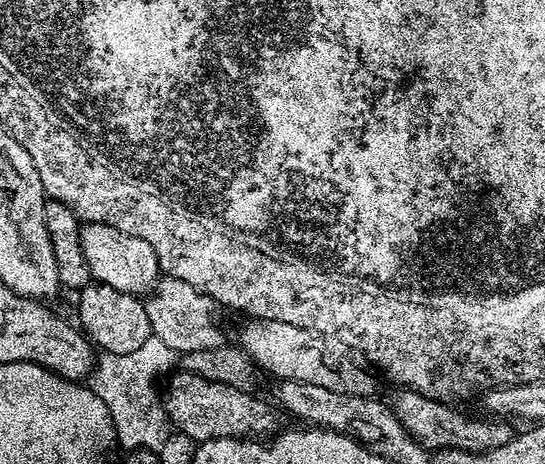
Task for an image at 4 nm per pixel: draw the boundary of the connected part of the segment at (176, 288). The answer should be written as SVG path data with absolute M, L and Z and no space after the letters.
M160 278L153 290L146 296L145 306L149 313L151 334L161 337L165 347L177 355L201 352L224 346L223 331L219 328L219 315L215 300L201 295L193 285L180 279Z

